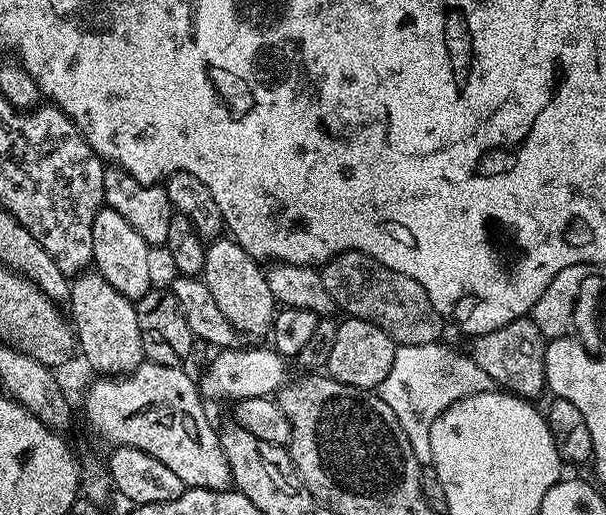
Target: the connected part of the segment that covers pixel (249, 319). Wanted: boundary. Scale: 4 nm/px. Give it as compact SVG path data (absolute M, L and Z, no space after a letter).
M232 237L214 238L206 245L203 280L207 288L211 288L215 304L219 304L223 316L231 320L238 335L261 338L272 331L275 303L271 296L271 288L267 288L265 270L262 263L250 256Z

